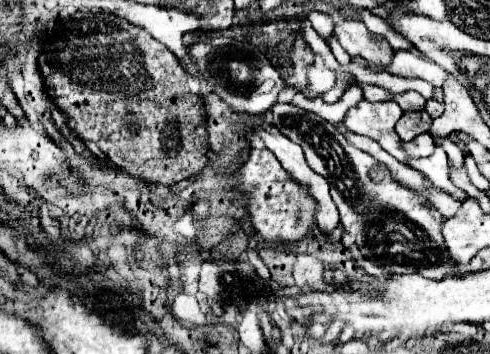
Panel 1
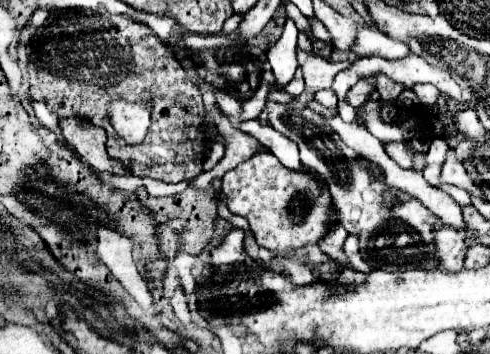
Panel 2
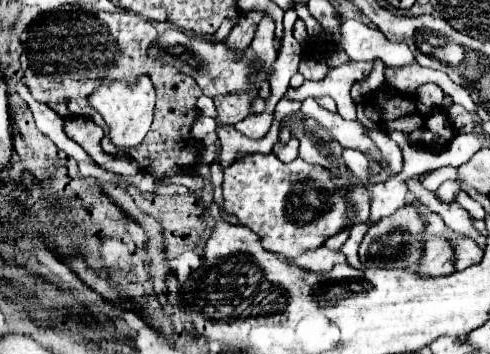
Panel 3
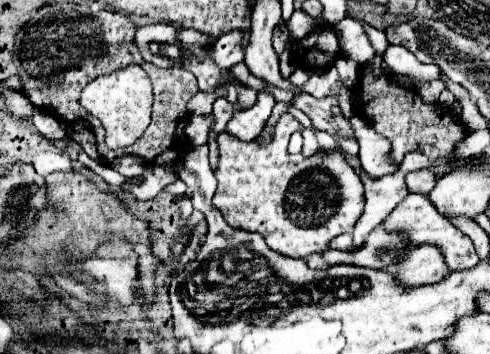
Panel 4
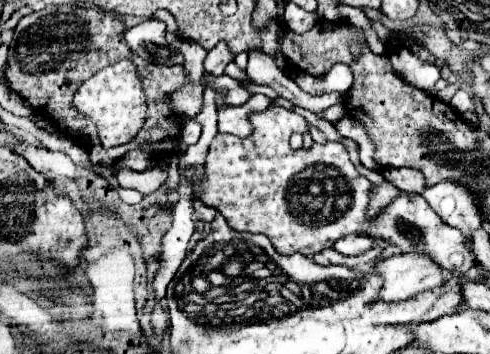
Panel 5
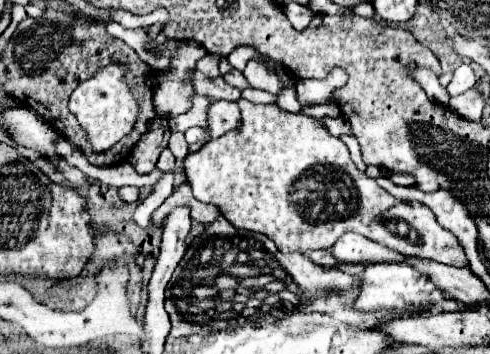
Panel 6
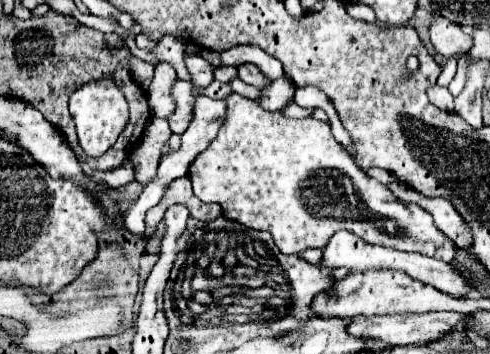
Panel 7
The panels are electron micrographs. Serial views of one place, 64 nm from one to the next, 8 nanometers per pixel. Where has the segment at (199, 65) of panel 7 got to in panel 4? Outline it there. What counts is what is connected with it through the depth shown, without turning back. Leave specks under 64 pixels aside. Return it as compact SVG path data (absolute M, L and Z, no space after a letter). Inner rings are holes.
M232 30L224 36L220 36L220 40L214 46L214 54L212 54L214 62L220 64L220 68L230 68L244 60L242 38L244 38L244 32L240 32L240 30Z

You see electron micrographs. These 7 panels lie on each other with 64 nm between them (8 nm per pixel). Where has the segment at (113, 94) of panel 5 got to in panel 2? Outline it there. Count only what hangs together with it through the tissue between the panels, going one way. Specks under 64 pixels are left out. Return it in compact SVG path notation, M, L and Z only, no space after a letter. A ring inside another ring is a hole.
M116 100L110 102L110 122L120 138L126 140L126 144L140 144L148 132L150 126L150 108L146 102L124 102Z

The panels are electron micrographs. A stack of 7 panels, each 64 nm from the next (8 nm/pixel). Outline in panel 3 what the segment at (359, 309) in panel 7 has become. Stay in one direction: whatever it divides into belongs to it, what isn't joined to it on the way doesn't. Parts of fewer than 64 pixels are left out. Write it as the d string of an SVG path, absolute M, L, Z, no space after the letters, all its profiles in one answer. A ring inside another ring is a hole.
M428 236L424 256L420 258L420 266L416 270L424 272L424 276L452 274L456 272L452 260L454 260L452 240L448 236Z

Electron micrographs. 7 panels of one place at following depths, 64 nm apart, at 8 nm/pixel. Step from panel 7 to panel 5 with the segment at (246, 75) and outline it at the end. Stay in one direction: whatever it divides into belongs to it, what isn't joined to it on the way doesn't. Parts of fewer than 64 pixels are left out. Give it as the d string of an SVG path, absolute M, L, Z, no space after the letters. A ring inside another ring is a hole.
M250 50L248 52L246 72L254 80L254 84L272 86L282 98L290 100L294 106L300 106L304 110L314 112L318 118L322 118L320 112L330 108L334 102L342 102L342 94L338 94L338 92L312 96L312 94L300 90L296 86L296 82L276 64L276 60L262 50Z

